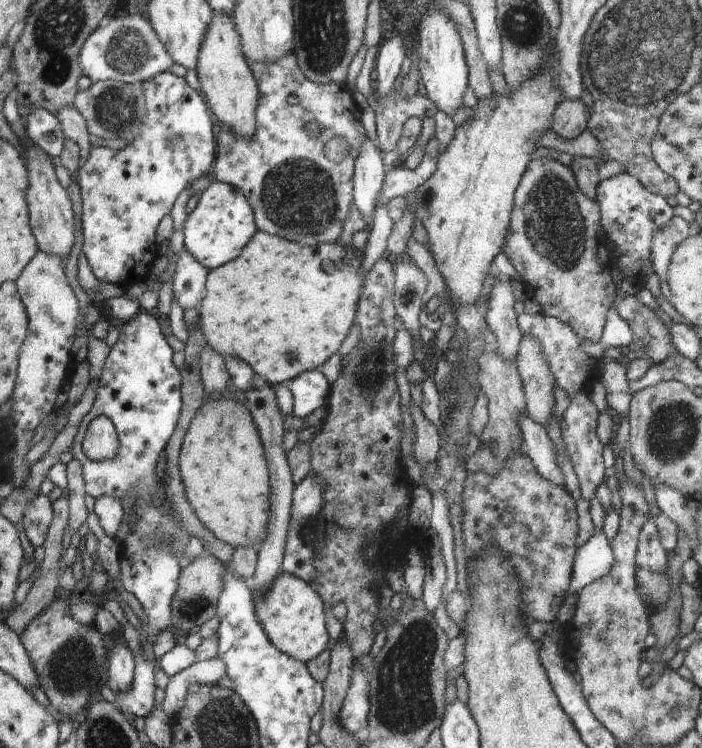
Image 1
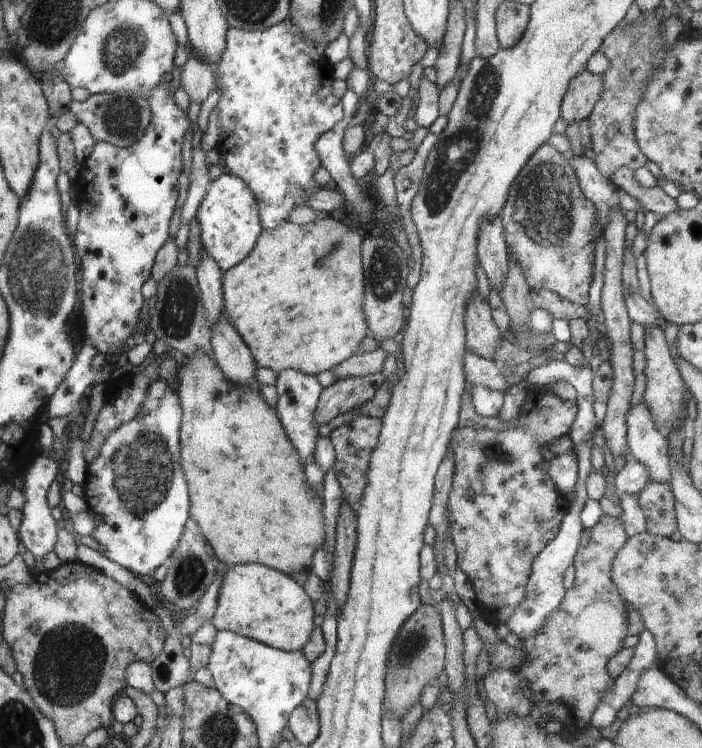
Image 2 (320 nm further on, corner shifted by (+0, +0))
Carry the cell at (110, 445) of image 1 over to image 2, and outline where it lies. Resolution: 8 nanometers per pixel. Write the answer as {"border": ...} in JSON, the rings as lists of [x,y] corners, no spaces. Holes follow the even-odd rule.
{"border":[[[158,377],[147,390],[146,401],[135,419],[125,422],[110,433],[100,447],[96,458],[87,463],[83,498],[94,515],[102,516],[102,523],[95,525],[91,537],[98,544],[97,551],[120,566],[127,567],[137,576],[148,576],[172,554],[188,520],[188,486],[180,468],[180,442],[178,428],[183,418],[179,396],[170,390],[170,383]]]}

